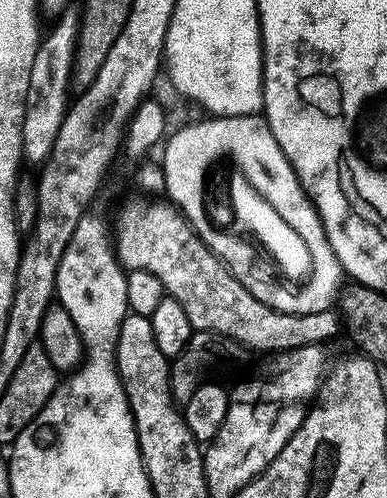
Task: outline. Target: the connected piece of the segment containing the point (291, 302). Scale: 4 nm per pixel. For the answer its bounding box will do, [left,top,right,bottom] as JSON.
[216,124,344,316]

